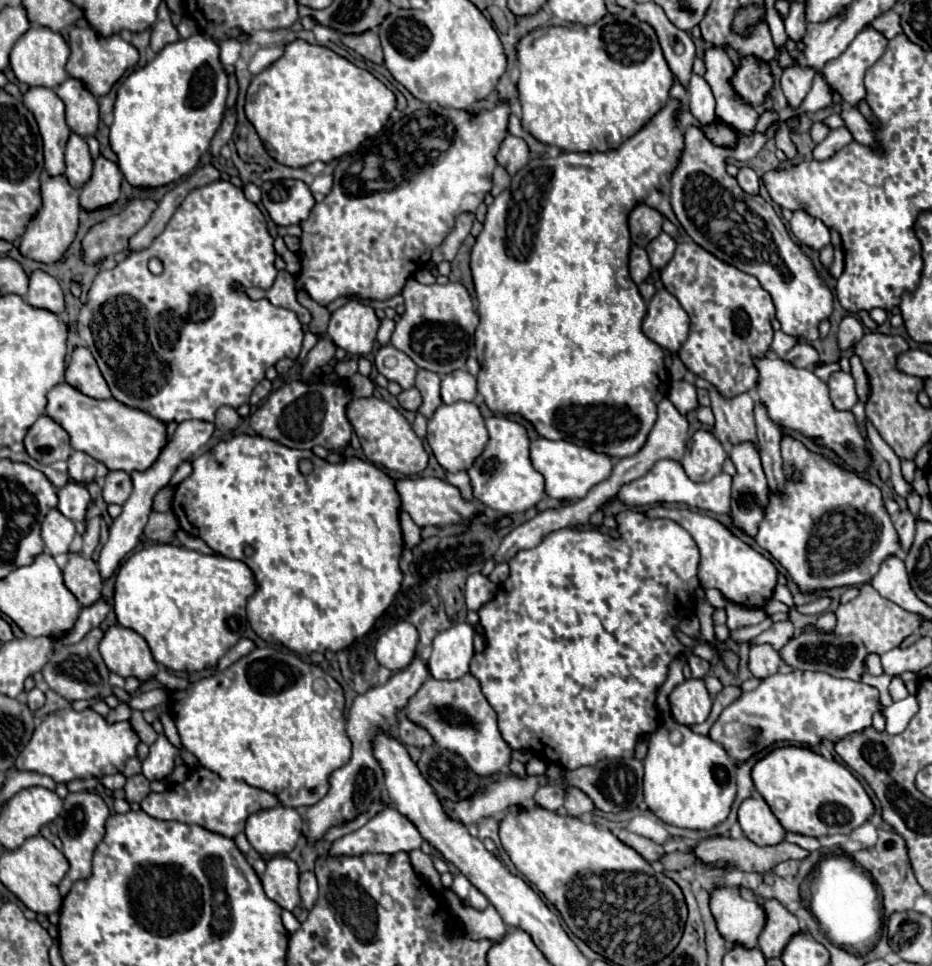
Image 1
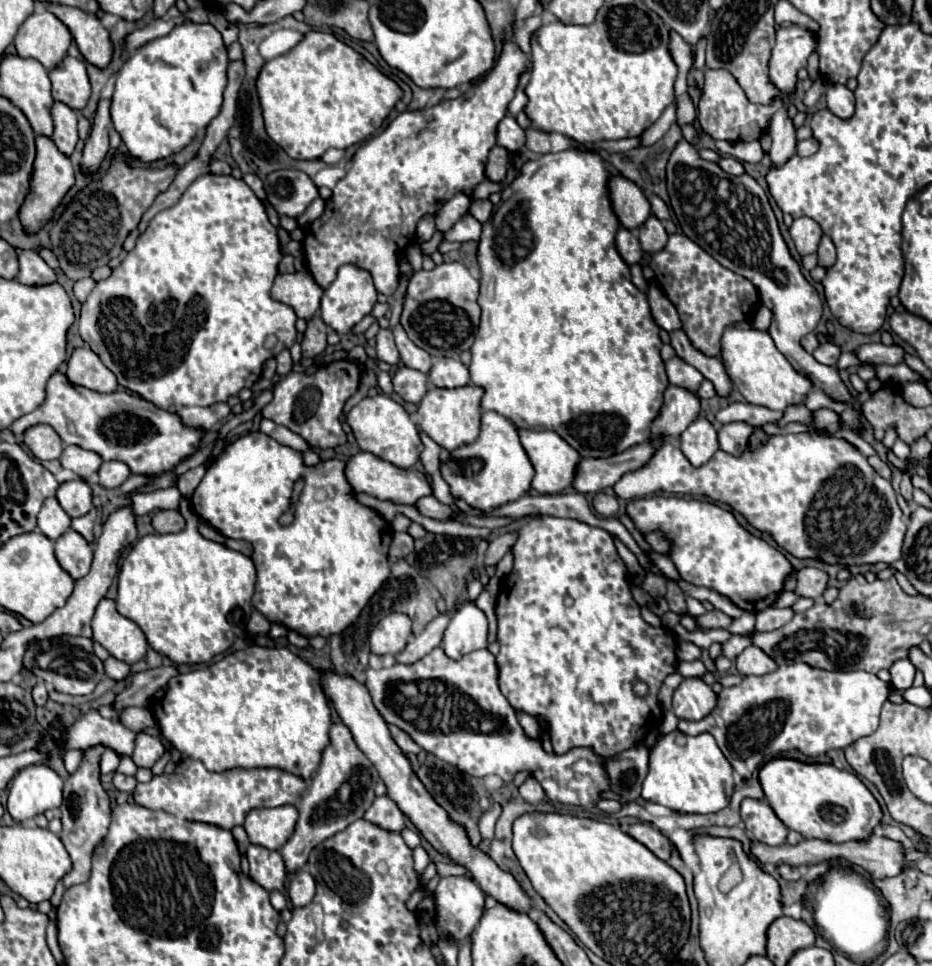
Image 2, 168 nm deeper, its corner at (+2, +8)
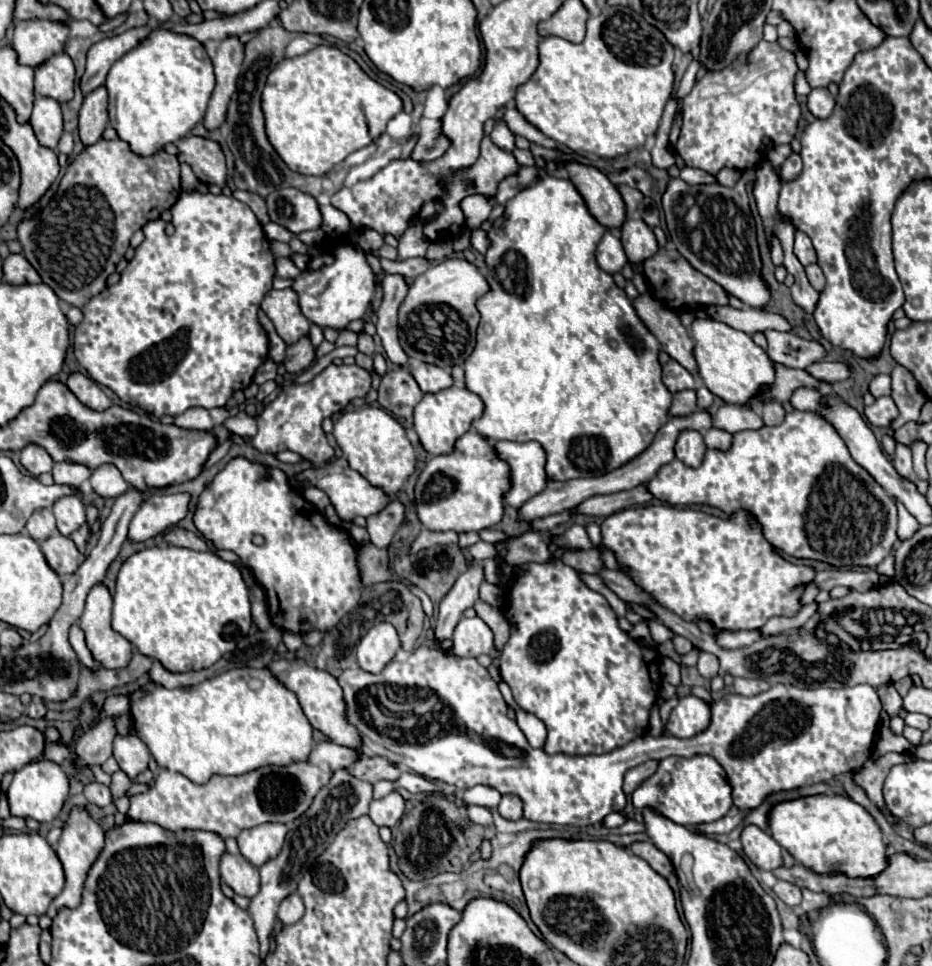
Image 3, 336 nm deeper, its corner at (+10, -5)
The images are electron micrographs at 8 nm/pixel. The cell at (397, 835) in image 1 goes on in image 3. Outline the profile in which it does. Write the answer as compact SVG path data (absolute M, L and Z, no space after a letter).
M392 791L382 799L374 799L370 803L370 813L368 815L372 817L372 821L378 827L394 827L404 815L404 799L402 799L402 795Z

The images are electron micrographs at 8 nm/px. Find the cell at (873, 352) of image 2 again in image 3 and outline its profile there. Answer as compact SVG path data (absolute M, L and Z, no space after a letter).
M828 361L812 363L804 371L810 373L812 377L816 377L818 381L826 381L826 383L842 381L842 379L846 379L850 375L850 371L848 371L848 367L844 363L828 363Z

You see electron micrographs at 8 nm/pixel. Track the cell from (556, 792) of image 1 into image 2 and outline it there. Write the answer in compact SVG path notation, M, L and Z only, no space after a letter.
M528 776L526 782L520 786L520 796L530 804L540 804L546 800L544 788L540 786L540 782L534 776Z

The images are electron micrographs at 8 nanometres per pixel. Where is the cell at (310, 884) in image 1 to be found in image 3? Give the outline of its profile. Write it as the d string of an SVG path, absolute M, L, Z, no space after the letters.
M292 893L290 897L286 897L286 901L282 901L282 905L278 909L278 919L284 925L292 925L302 917L302 913L304 913L302 899L298 897L298 893Z

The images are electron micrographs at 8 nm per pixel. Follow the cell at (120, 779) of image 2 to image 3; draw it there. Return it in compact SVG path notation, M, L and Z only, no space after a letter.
M88 783L84 787L84 795L92 805L98 805L98 807L106 807L112 803L110 789L106 785L100 785L100 783Z

